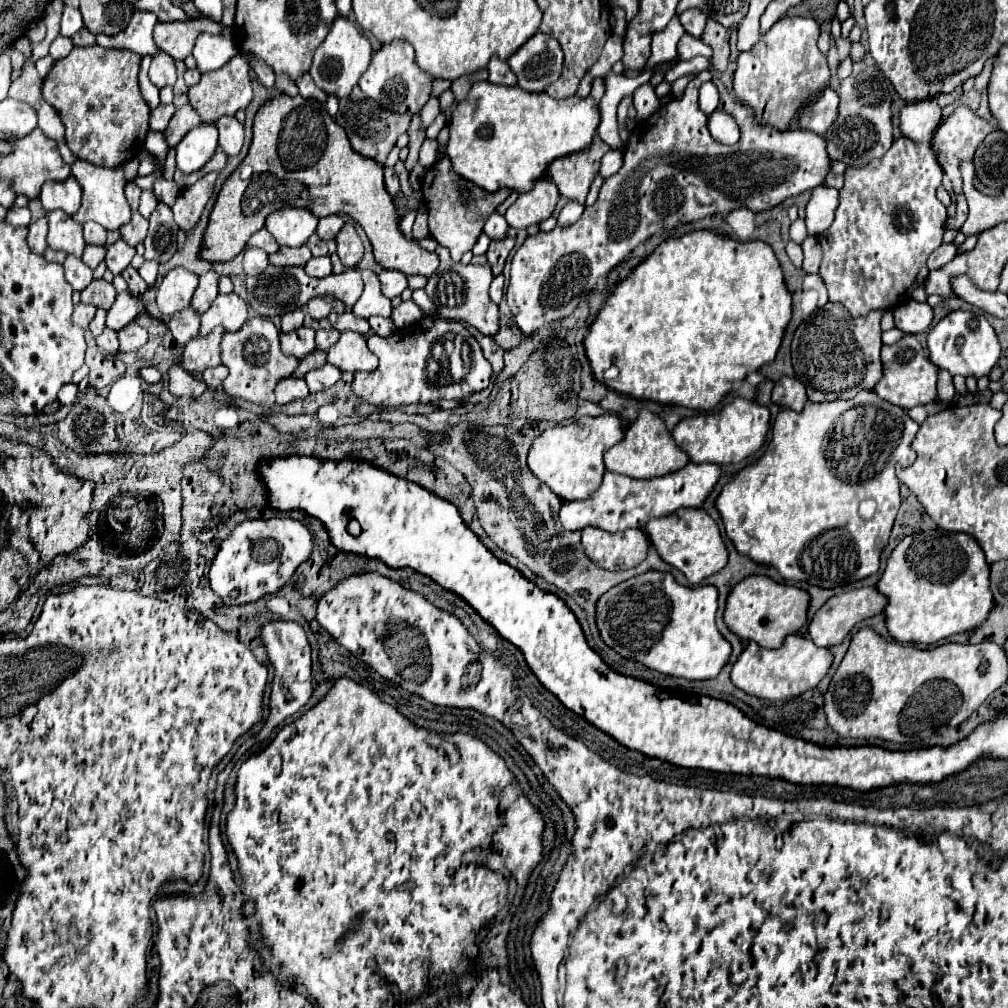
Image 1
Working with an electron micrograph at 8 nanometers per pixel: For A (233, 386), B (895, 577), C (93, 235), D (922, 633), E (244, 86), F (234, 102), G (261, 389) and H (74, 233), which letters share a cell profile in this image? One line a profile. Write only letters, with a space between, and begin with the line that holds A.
A G
B D
C
E F
H

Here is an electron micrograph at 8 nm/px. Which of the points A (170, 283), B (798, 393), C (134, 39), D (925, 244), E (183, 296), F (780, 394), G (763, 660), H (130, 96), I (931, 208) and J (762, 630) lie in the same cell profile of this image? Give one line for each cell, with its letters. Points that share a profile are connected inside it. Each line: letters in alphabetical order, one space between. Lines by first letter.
A E
B F
C
D I
G
H
J

